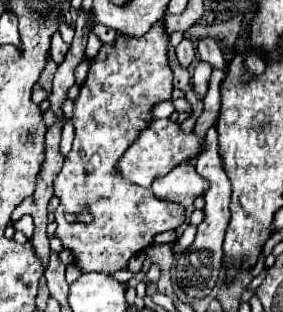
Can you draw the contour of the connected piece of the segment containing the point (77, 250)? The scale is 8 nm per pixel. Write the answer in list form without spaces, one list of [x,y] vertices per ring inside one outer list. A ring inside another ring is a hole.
[[[159,19],[143,37],[119,33],[113,43],[103,43],[91,61],[79,97],[73,101],[73,149],[55,177],[55,195],[61,201],[55,211],[55,237],[61,239],[63,249],[73,253],[73,263],[81,273],[115,273],[127,269],[129,259],[153,245],[155,235],[185,223],[183,205],[163,201],[153,191],[145,191],[117,175],[121,155],[153,123],[153,107],[171,99],[173,71],[165,55],[169,45],[167,35],[165,21]],[[85,209],[91,215],[91,223],[71,223],[69,213],[79,215]]]

